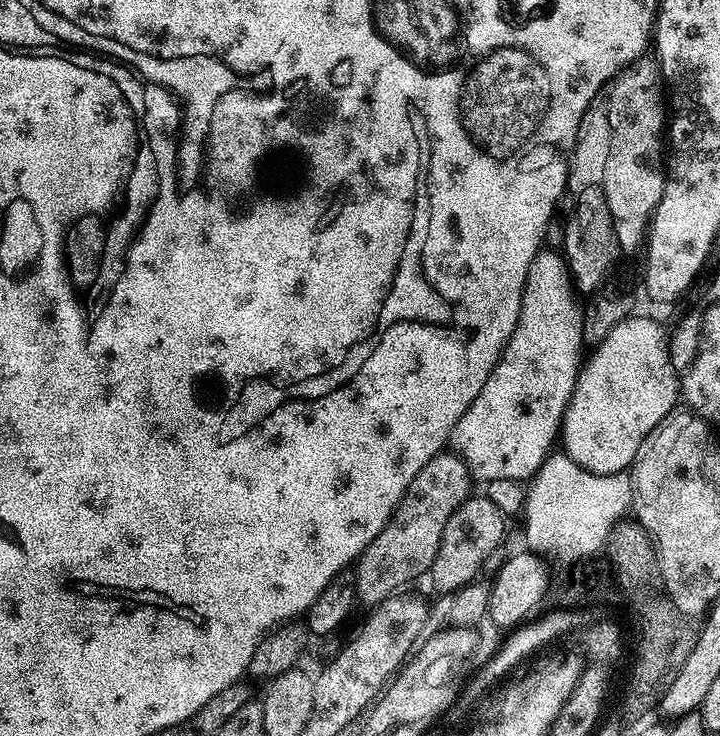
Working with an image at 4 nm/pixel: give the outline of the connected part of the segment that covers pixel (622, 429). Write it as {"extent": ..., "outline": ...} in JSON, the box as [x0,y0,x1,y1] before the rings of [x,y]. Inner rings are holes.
{"extent":[562,314,682,476],"outline":[[[633,314],[627,320],[618,322],[618,326],[614,326],[614,330],[610,330],[610,334],[606,334],[606,338],[602,338],[602,342],[595,345],[592,357],[583,361],[576,377],[576,385],[572,391],[572,396],[568,400],[568,408],[564,411],[564,423],[562,425],[562,444],[564,440],[563,451],[570,459],[578,462],[583,468],[605,476],[606,474],[614,474],[615,472],[624,472],[629,467],[634,458],[634,454],[638,450],[638,446],[642,446],[642,438],[646,438],[646,434],[650,434],[650,430],[654,430],[658,426],[658,422],[662,422],[662,418],[666,418],[672,413],[673,408],[677,407],[678,401],[682,396],[682,380],[674,370],[674,366],[670,362],[670,354],[668,353],[668,336],[666,332],[660,329],[660,324],[656,320],[651,320],[648,316],[639,316]]]}

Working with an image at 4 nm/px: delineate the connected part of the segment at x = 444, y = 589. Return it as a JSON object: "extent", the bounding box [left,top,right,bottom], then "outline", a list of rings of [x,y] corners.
{"extent":[430,494,506,593],"outline":[[[473,494],[466,503],[460,504],[446,524],[438,554],[432,563],[430,579],[437,593],[457,592],[481,575],[481,568],[490,551],[505,543],[504,522],[506,516],[484,494]]]}

